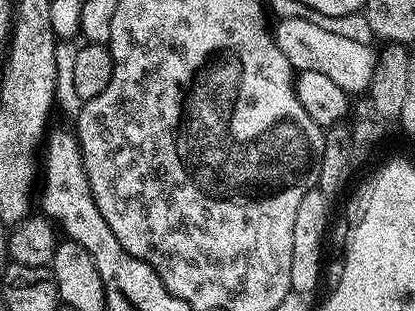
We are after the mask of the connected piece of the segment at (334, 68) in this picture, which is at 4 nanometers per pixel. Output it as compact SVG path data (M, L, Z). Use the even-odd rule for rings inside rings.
M280 18L273 26L273 37L277 48L289 60L292 71L308 70L321 72L329 76L333 84L339 85L348 96L355 96L368 89L373 80L377 50L374 45L357 44L356 41L346 37L337 36L336 33L325 32L317 28L317 24L301 18Z

